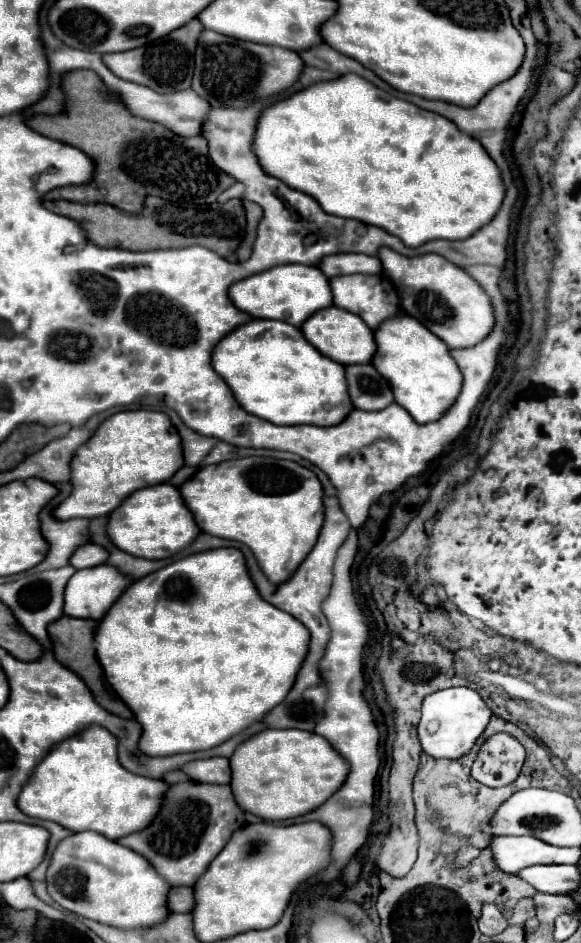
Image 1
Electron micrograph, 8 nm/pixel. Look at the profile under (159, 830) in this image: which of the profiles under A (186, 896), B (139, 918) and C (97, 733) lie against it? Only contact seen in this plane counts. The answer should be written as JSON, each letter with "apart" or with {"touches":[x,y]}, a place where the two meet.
{"A":{"touches":[182,886]},"B":{"touches":[148,862]},"C":{"touches":[152,819]}}

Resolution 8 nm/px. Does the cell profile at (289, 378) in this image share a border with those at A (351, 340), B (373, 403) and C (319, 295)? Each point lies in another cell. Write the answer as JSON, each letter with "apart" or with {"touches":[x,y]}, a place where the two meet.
{"A":{"touches":[318,349]},"B":{"touches":[347,387]},"C":{"touches":[278,320]}}

